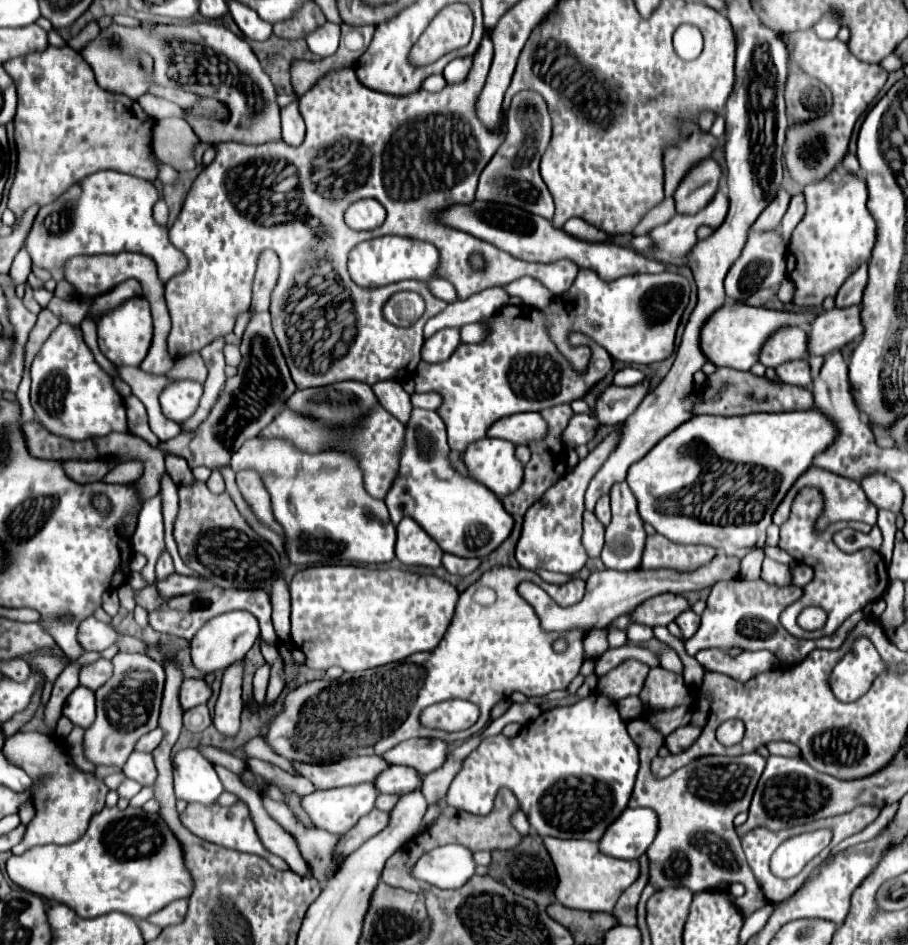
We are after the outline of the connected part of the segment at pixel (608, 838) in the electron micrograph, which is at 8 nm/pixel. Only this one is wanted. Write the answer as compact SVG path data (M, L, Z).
M627 808L605 832L605 838L601 838L599 846L601 852L633 860L645 854L649 844L653 844L653 838L657 836L657 814L647 808Z

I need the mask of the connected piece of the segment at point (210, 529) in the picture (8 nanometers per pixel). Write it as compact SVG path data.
M193 480L191 486L179 486L179 512L173 538L183 562L219 588L269 592L281 574L279 554L245 522L229 492L213 494L205 482Z

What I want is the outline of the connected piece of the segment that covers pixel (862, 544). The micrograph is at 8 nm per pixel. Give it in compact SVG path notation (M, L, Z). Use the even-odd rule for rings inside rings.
M873 526L869 534L845 528L839 534L835 534L835 544L843 552L857 552L857 550L863 550L863 548L879 550L879 546L881 546L881 532L879 532L877 526Z

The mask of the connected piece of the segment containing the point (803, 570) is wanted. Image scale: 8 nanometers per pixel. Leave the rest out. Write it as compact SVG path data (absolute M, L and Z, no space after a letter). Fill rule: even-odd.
M793 562L791 564L791 570L793 570L793 584L795 586L805 586L813 580L813 568L803 564L803 562Z

